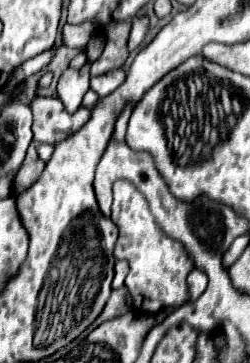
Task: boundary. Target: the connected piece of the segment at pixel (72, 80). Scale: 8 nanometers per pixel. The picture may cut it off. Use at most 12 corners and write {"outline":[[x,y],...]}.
{"outline":[[89,66],[69,68],[59,78],[57,92],[71,114],[89,90]]}

